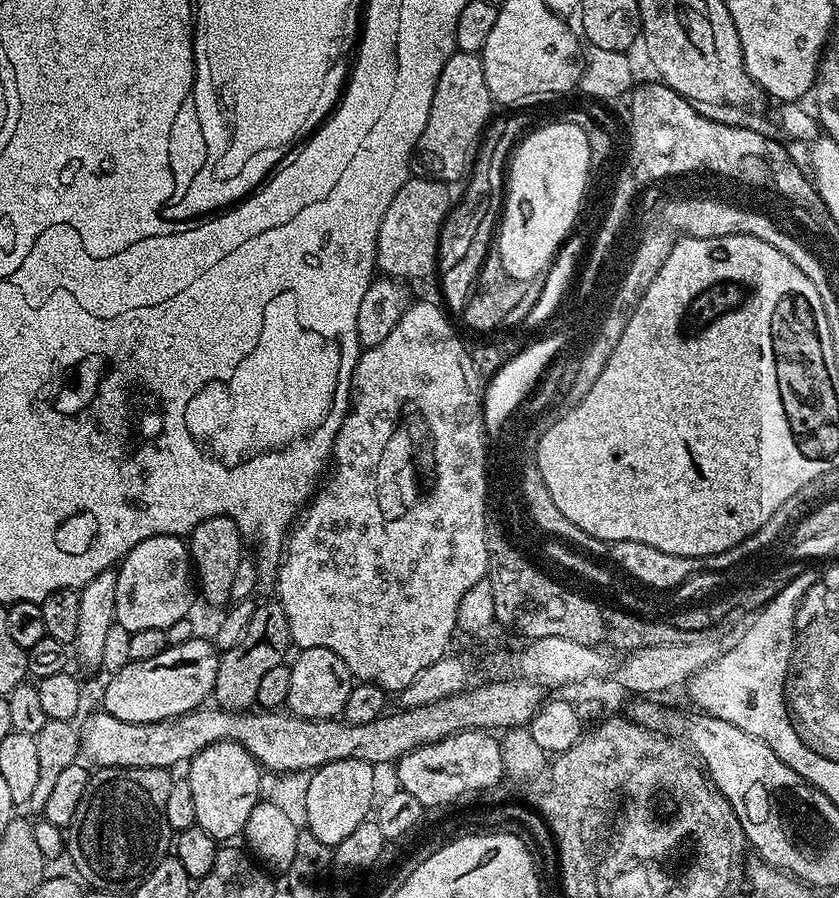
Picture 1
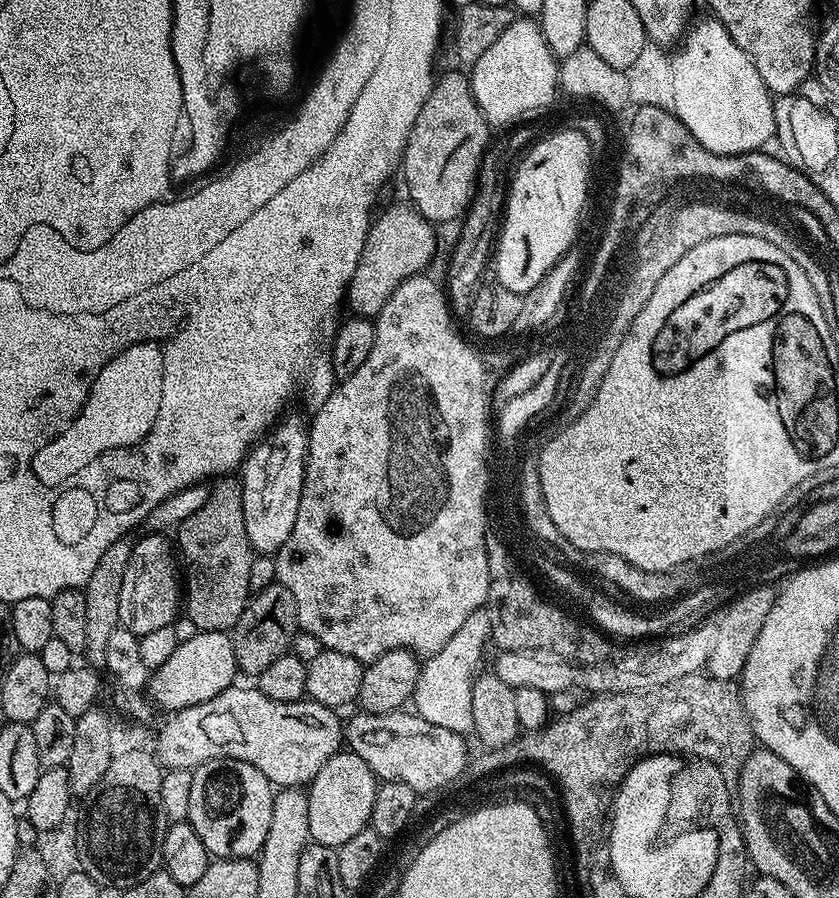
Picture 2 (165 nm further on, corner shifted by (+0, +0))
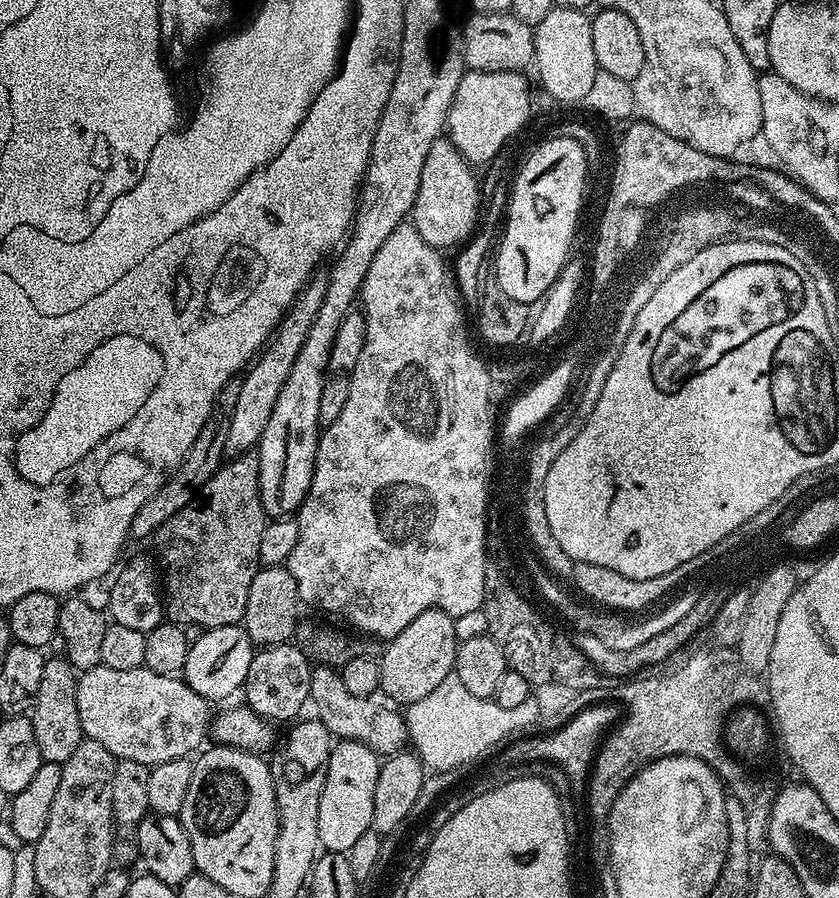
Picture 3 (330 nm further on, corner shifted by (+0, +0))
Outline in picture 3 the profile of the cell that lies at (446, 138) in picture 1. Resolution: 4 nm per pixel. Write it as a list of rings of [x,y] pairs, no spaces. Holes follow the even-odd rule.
[[[441,138],[432,143],[426,154],[426,163],[422,165],[422,182],[418,182],[418,198],[410,217],[418,234],[422,234],[422,242],[438,250],[455,249],[477,231],[482,216],[482,184],[472,172],[475,172],[473,165],[469,164],[451,140]]]

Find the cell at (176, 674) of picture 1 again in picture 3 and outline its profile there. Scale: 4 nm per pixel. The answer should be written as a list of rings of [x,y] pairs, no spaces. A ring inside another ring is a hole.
[[[240,624],[207,629],[198,642],[189,644],[182,679],[203,700],[224,700],[243,689],[246,670],[250,670],[253,655],[253,642]]]

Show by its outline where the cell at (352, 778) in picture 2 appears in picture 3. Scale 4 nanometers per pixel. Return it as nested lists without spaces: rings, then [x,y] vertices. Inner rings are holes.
[[[358,740],[333,743],[326,770],[326,786],[318,802],[318,838],[321,849],[347,853],[360,835],[373,827],[374,788],[377,785],[382,760],[370,746]]]

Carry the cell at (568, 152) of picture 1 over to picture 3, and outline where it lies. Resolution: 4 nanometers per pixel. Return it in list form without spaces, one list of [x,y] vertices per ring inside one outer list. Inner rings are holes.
[[[553,134],[548,138],[525,158],[516,176],[512,201],[506,204],[506,223],[494,256],[494,275],[498,286],[502,286],[510,298],[527,305],[540,298],[544,284],[556,276],[556,268],[561,265],[562,249],[568,248],[568,232],[572,232],[572,222],[582,216],[579,207],[586,197],[586,183],[590,178],[579,142]]]

